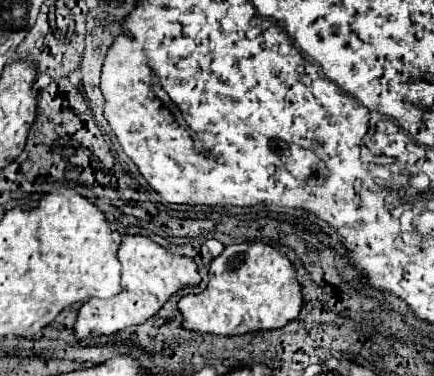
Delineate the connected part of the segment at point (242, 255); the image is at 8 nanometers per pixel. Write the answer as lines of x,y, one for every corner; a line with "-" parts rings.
232,243
226,245
222,255
212,261
208,287
200,295
182,297
178,303
178,311
182,313
182,327
188,331
210,335
244,335
286,327
290,321
298,319
300,305
302,293
296,281
294,265
284,255
280,255
266,243

